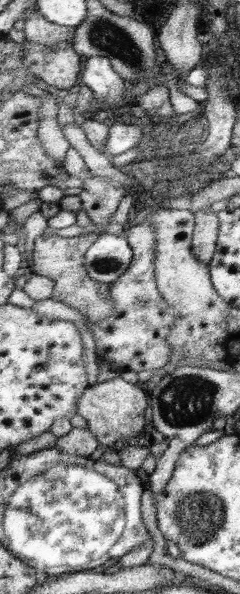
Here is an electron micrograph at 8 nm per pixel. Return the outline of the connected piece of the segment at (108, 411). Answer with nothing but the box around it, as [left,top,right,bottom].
[78,376,150,446]

